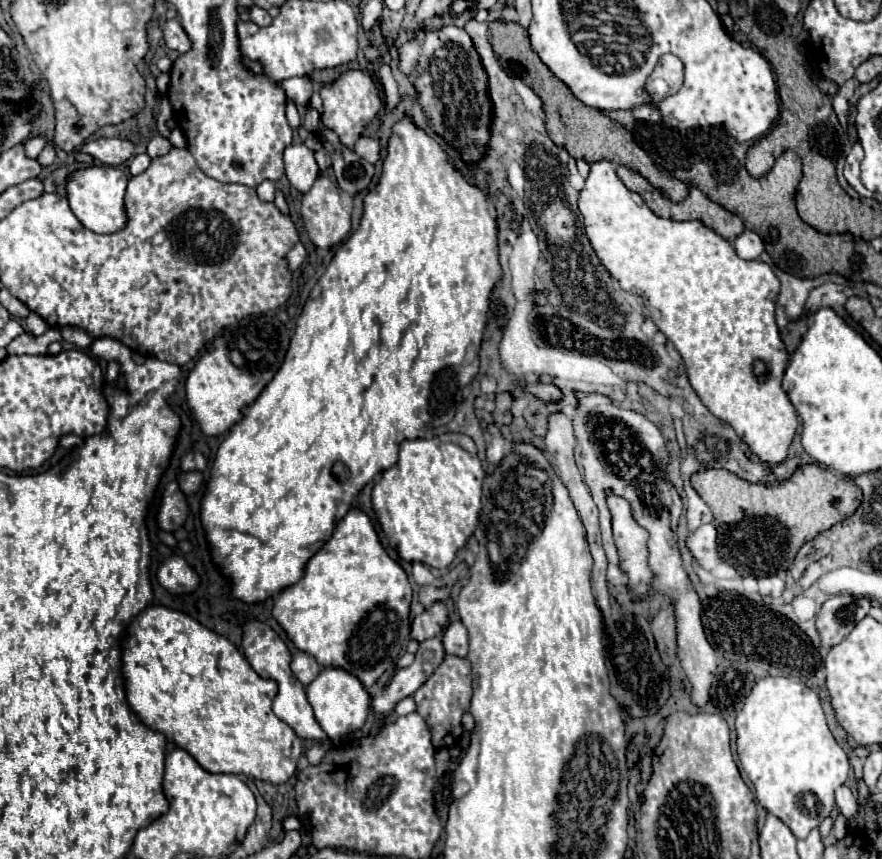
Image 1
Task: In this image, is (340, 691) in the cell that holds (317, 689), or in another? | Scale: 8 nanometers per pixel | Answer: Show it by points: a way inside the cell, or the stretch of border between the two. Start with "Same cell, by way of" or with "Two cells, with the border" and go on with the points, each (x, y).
Same cell, by way of (323, 698)

